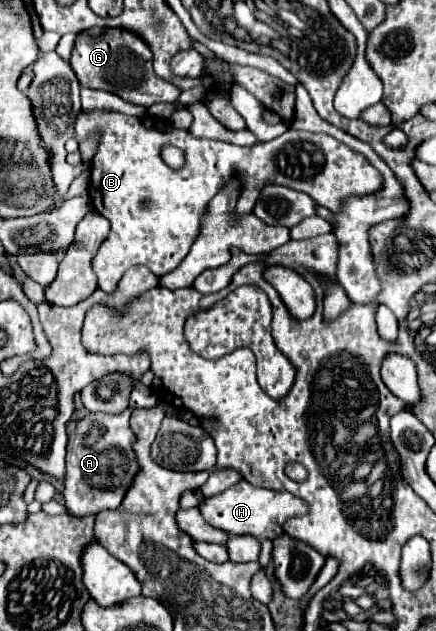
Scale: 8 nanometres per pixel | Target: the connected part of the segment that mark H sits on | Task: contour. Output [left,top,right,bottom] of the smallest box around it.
[200,481,308,539]

